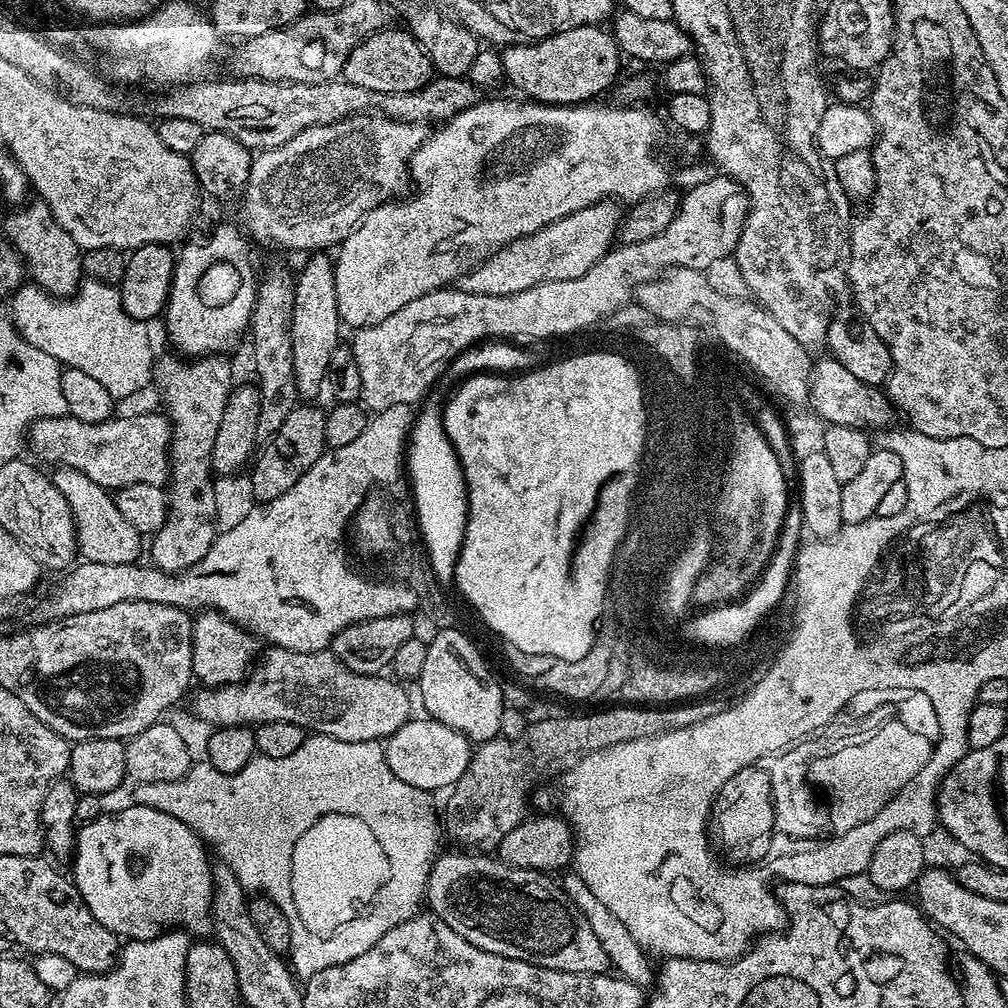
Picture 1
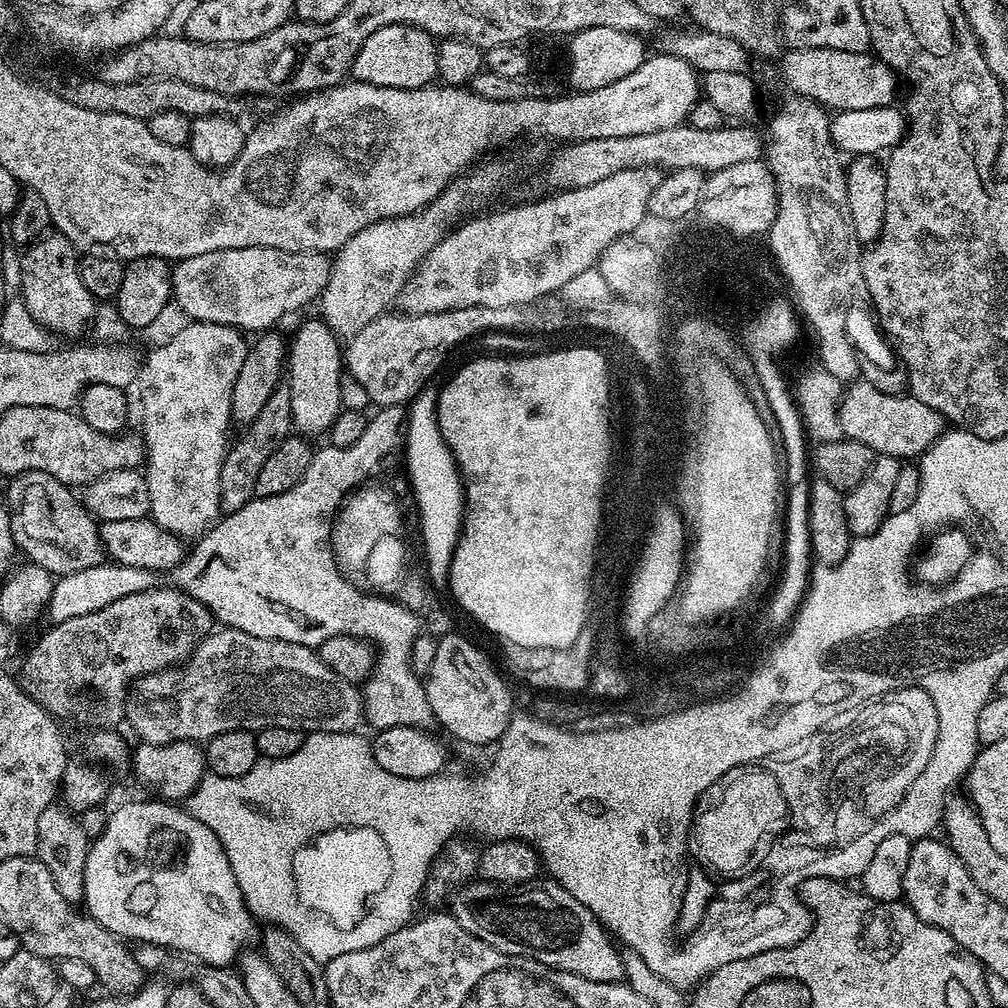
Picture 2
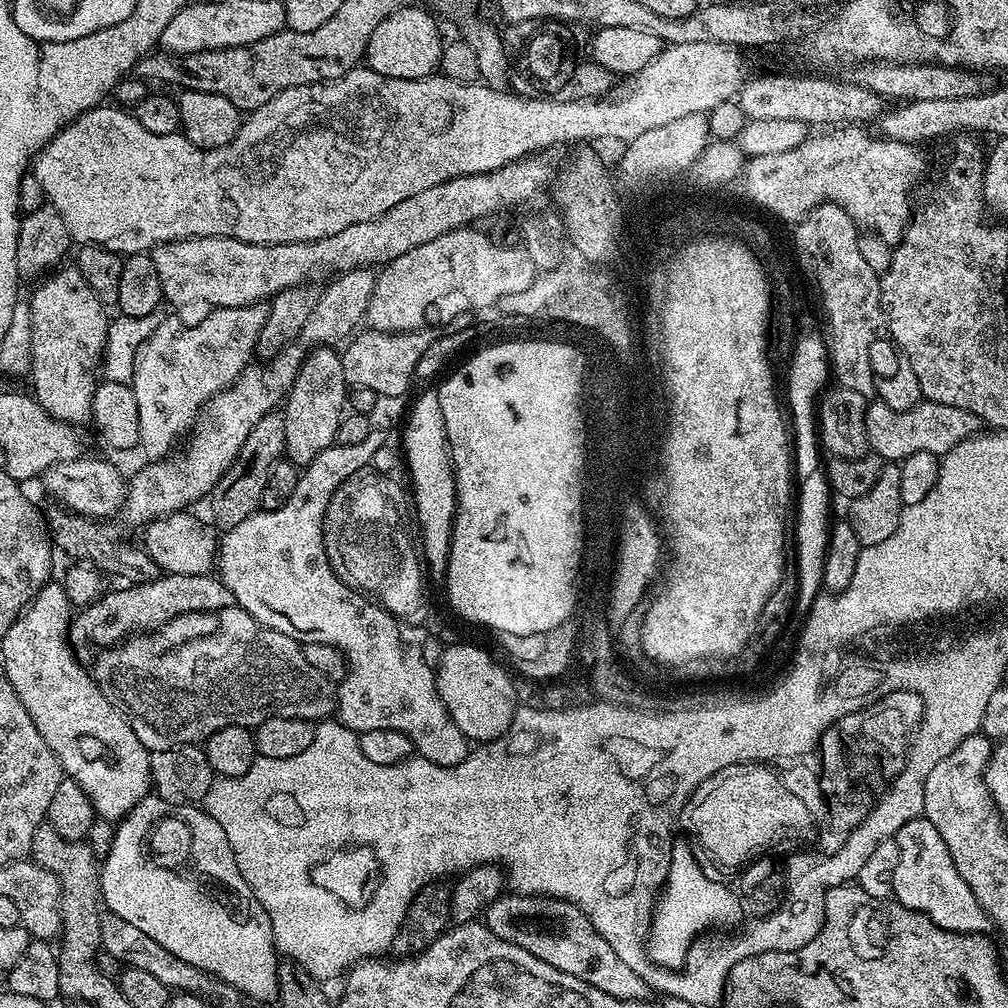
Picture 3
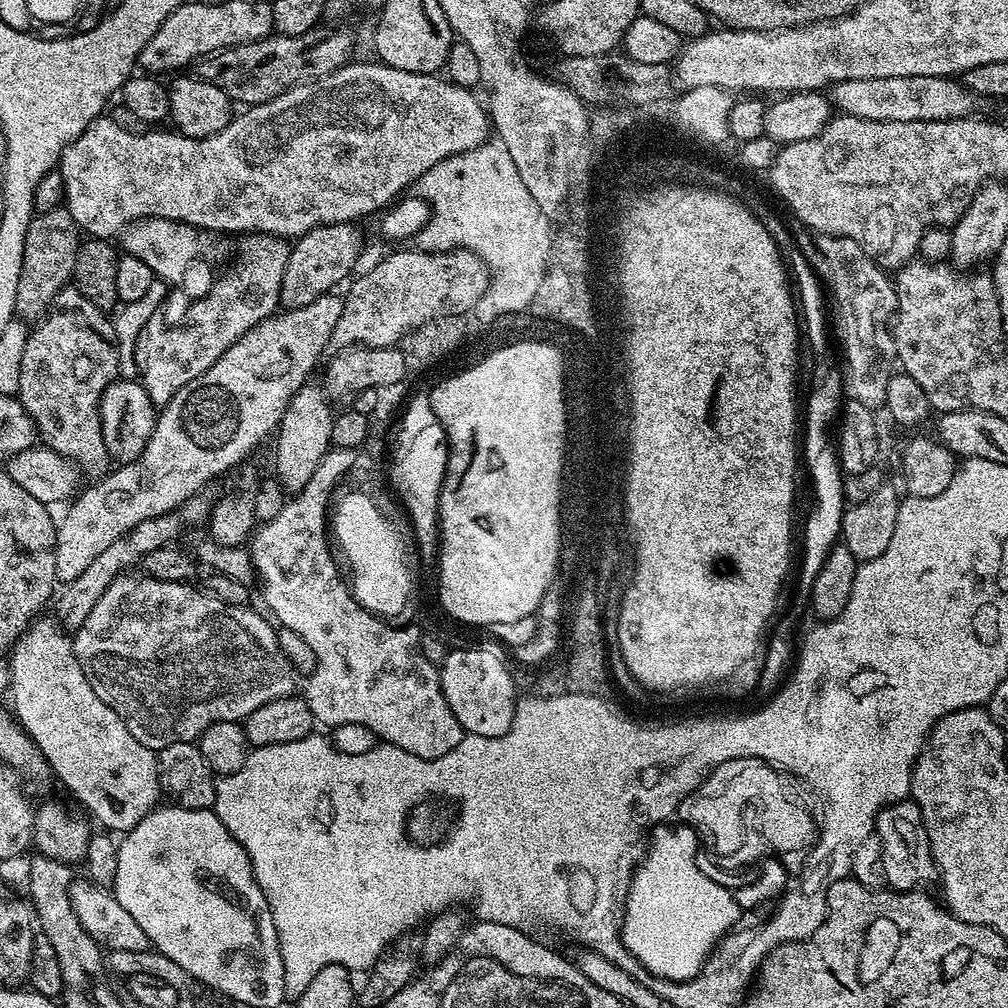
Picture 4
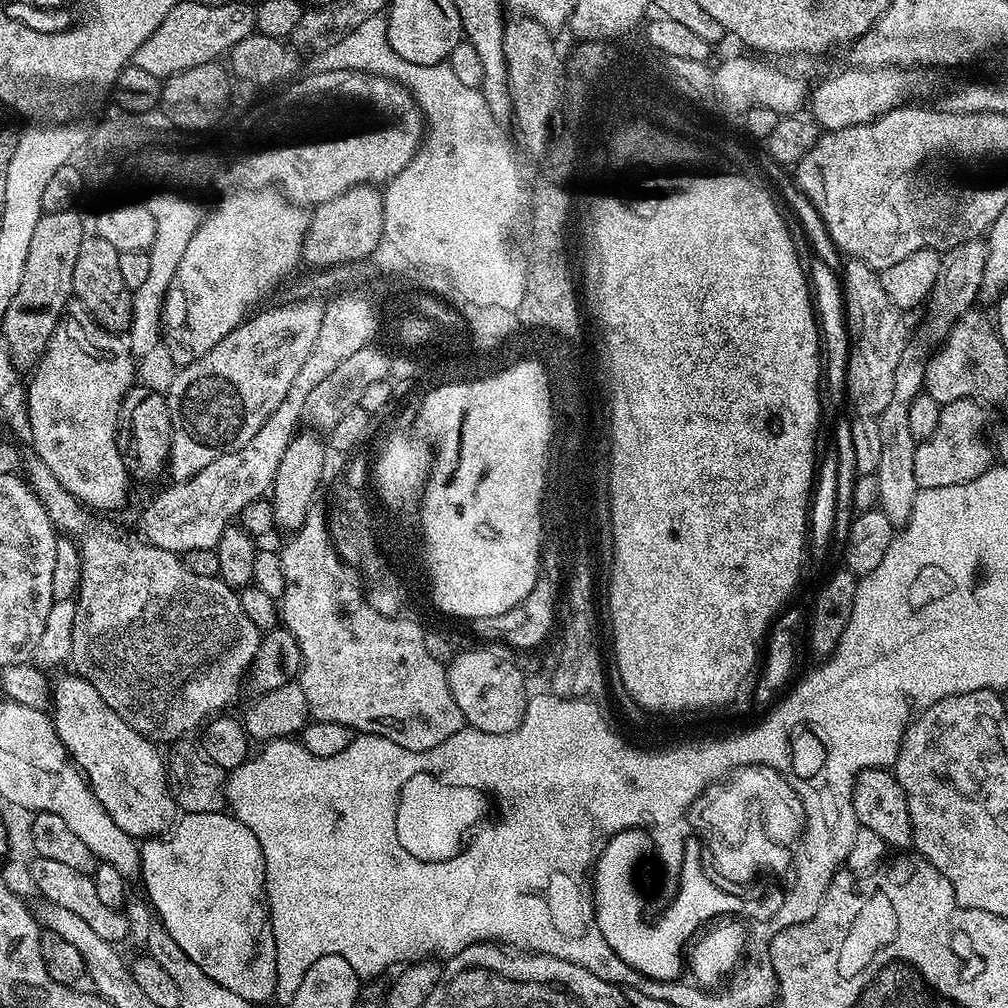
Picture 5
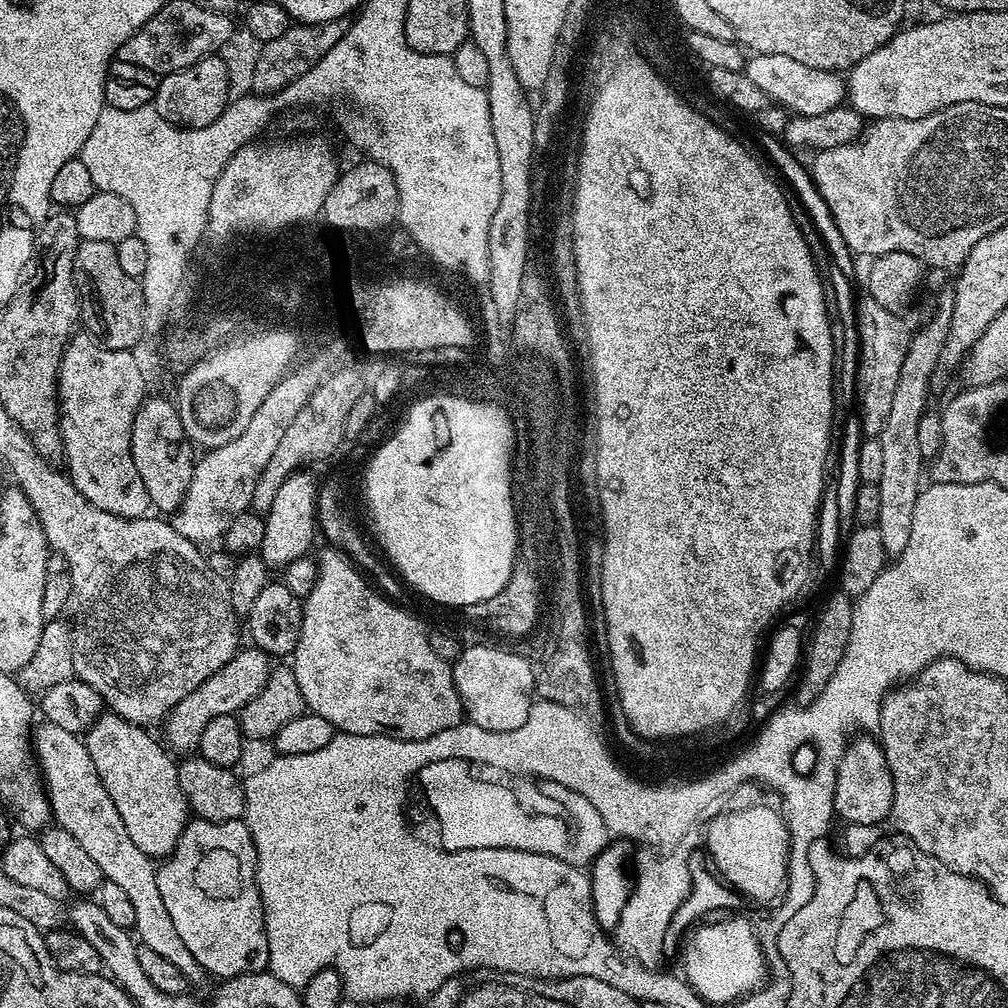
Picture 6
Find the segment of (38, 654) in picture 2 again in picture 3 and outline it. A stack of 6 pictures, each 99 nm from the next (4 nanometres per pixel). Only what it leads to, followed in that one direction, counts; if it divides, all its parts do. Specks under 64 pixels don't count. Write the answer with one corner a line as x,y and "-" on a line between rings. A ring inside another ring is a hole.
162,574
154,582
120,586
117,592
105,591
93,604
81,607
68,625
68,640
73,649
81,650
93,644
96,650
111,648
129,639
131,632
148,634
165,627
172,620
189,616
191,612
217,612
236,604
234,594
219,575
191,576

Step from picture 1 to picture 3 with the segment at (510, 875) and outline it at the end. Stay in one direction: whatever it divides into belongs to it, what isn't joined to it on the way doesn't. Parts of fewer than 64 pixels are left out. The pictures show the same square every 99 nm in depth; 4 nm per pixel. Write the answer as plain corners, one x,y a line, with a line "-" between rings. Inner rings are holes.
502,894
493,900
482,913
482,923
500,940
514,942
514,946
522,946
522,950
530,950
534,958
542,958
544,965
554,966
554,970
562,970
566,974
574,974
574,978
582,978
594,990
602,990
602,994
610,994
610,998
623,1000
653,999
652,987
632,969
618,954
598,930
586,918
583,910
568,900
559,900
553,896
521,896
519,894

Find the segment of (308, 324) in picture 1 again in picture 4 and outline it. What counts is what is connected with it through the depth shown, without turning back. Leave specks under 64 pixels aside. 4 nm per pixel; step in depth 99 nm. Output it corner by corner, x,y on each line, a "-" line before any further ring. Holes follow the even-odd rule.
309,382
301,386
290,398
290,406
286,406
286,414
282,414
282,422
275,433
276,440
276,472
275,479
280,481
285,493
295,494
303,490
306,482
318,470
318,462
332,448
330,430
332,429
333,405
319,383

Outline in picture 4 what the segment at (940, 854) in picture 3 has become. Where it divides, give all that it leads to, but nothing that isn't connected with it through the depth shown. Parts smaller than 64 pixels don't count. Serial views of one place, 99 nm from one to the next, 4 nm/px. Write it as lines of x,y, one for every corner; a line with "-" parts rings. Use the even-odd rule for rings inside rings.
911,798
881,808
876,815
874,834
884,847
884,879
889,889
910,892
921,886
928,886
924,884
937,879
936,861
932,859
922,810
918,810

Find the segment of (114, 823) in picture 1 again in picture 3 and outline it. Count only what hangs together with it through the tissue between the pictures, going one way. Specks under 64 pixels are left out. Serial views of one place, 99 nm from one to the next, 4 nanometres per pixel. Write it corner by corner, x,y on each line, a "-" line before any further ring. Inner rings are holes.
155,794
138,802
138,806
115,825
113,845
102,858
100,899
107,911
138,926
138,930
154,938
154,942
170,950
170,954
182,958
182,962
190,962
190,966
198,966
198,970
234,986
241,997
277,999
281,961
272,937
270,918
254,890
250,890
246,878
242,878
242,870
238,870
238,862
234,862
234,850
230,850
222,826
214,822
203,807
188,802
172,804

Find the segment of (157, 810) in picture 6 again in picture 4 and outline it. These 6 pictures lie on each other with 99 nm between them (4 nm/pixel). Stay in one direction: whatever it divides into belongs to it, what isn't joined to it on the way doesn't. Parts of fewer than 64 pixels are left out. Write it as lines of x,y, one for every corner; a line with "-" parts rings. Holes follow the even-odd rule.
44,614
33,620
10,649
8,668
12,672
11,711
39,748
47,767
52,767
61,782
72,791
73,798
88,810
87,815
109,833
129,832
157,807
159,800
156,799
161,799
157,753
142,746
142,742
138,742
138,738
130,734
124,719
110,706
106,706
106,702
102,702
98,694
94,694
94,686
90,686
76,652
72,649
72,636
55,615
48,615

